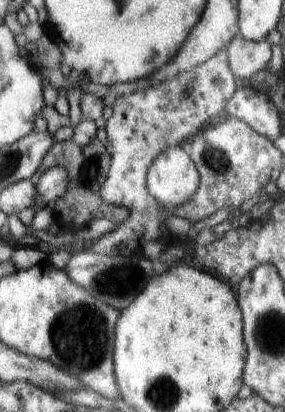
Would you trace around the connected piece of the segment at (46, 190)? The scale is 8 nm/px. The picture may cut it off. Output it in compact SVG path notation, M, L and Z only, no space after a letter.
M53 166L40 177L36 184L38 197L36 203L29 209L20 211L17 215L19 220L28 228L31 226L33 217L41 207L55 202L57 197L64 196L68 190L68 173L66 167Z

